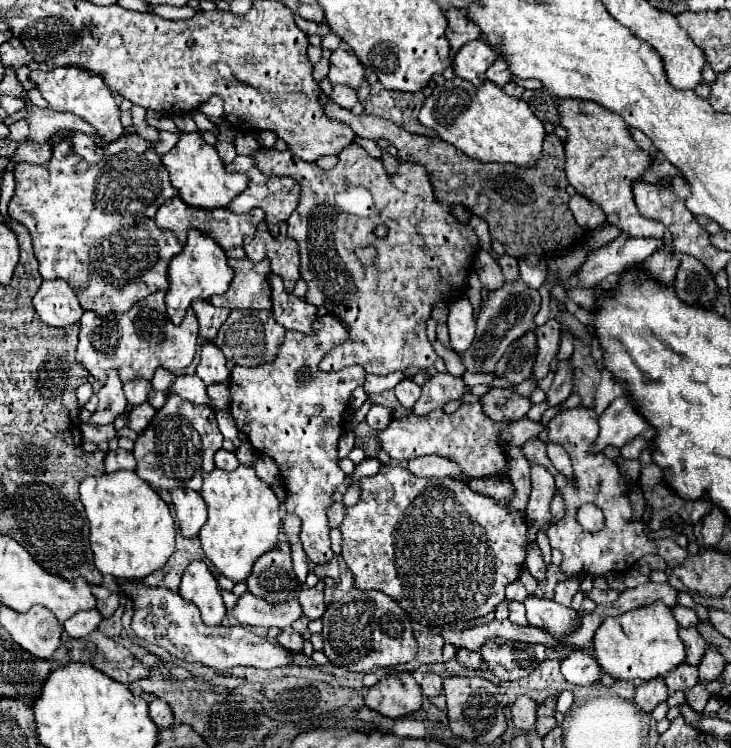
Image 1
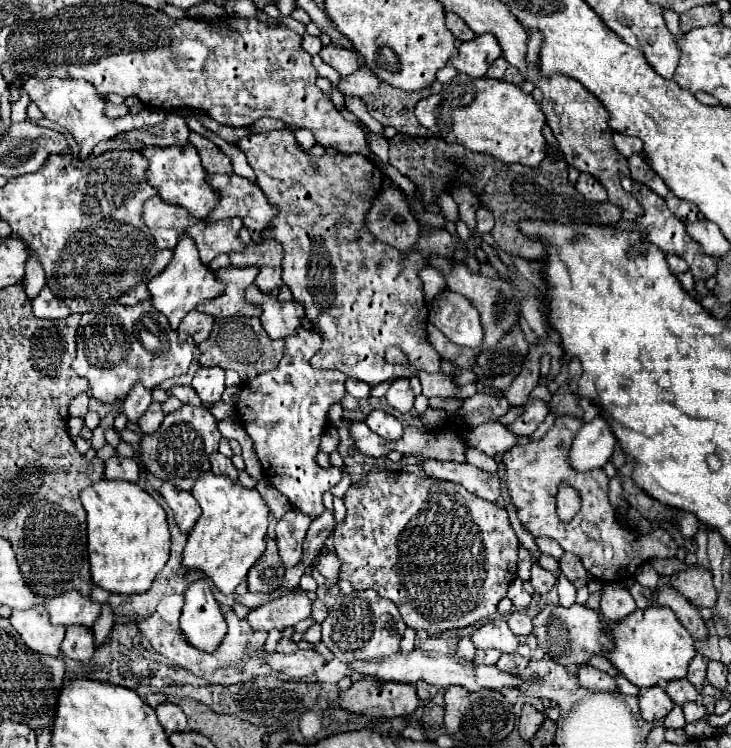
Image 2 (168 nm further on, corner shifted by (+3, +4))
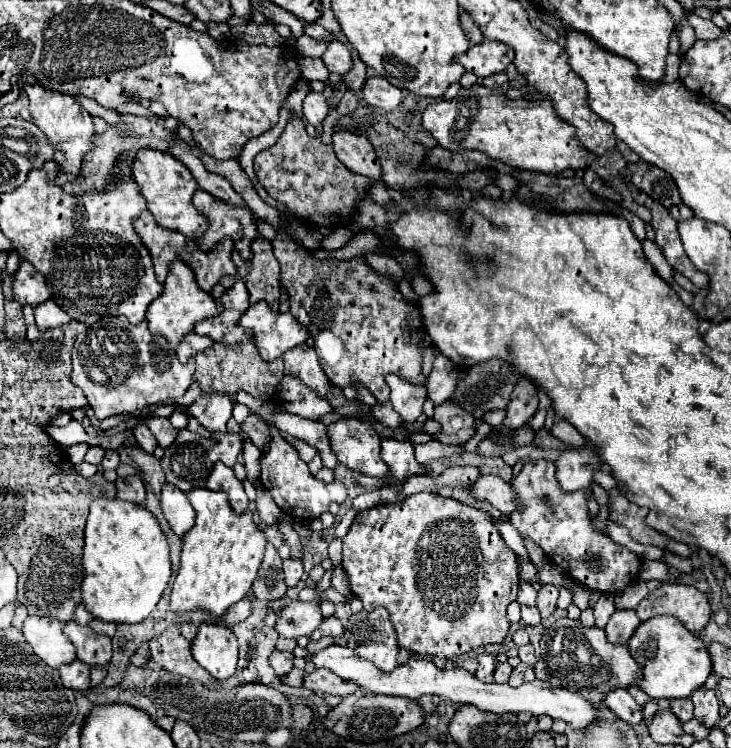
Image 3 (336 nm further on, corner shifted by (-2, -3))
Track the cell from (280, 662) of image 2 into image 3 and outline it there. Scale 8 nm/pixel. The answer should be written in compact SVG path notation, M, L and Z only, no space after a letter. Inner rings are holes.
M313 670L311 674L305 674L303 688L309 688L321 694L339 694L339 696L347 696L357 690L357 686L351 680L337 678L337 674L329 670Z

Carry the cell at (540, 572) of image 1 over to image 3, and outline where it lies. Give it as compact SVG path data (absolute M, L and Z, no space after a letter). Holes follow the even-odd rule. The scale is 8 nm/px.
M543 584L539 594L537 594L537 608L541 610L541 618L549 618L555 612L555 604L557 604L557 586L553 584Z

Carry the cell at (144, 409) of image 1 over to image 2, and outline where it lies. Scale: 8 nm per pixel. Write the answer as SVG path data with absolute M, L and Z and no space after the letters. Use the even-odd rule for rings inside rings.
M152 403L148 407L148 411L144 413L144 417L140 419L138 427L140 427L142 433L152 433L152 431L156 431L160 427L162 421L164 421L164 411L162 411L160 403Z

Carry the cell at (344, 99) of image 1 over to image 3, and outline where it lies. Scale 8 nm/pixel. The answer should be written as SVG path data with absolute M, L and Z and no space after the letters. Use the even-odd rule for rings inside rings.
M373 74L365 80L361 94L363 94L363 98L367 100L369 106L383 108L383 110L393 110L403 100L401 90L395 88L393 84L389 84L385 78L377 76L377 74Z

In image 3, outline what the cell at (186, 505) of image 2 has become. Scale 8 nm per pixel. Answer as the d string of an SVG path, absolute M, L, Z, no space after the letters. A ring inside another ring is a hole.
M173 484L163 486L161 508L163 508L167 522L171 524L171 530L177 536L185 536L193 528L195 510L193 510L193 506L189 506L187 496L179 488L175 488Z

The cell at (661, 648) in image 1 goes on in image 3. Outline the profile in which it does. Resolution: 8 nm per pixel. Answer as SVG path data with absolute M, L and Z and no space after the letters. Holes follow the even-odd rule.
M657 616L641 622L637 634L627 642L631 656L641 666L641 682L637 686L651 698L687 698L695 688L701 688L711 674L711 658L705 642L689 634L677 618Z

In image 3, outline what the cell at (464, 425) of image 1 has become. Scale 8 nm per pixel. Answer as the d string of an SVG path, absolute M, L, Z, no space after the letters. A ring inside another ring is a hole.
M343 418L327 428L337 460L353 472L385 478L385 462L381 462L381 437L373 426L359 418Z

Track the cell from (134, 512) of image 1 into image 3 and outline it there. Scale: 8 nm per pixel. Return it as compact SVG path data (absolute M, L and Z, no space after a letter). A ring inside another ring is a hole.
M97 498L91 502L85 526L83 570L83 604L95 618L141 622L153 612L169 582L169 542L157 518L147 508L119 498Z

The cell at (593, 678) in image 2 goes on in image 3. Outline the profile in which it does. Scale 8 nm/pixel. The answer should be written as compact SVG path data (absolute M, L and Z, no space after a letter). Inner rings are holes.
M611 690L609 694L605 694L605 706L629 724L639 724L643 718L641 706L633 700L633 696L627 690Z

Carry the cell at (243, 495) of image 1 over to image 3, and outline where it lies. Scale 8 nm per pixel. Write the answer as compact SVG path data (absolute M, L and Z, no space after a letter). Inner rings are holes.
M193 488L187 498L197 512L197 520L183 536L181 566L171 590L171 610L189 612L201 606L217 616L223 616L229 606L245 598L251 590L265 554L267 538L255 524L253 512L247 510L245 514L237 514L229 506L229 496L225 492Z

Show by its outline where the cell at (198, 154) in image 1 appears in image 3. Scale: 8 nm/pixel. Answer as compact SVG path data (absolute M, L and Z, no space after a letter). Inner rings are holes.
M151 148L139 150L135 156L135 162L133 162L133 178L137 180L139 190L147 200L147 210L153 212L155 220L161 226L177 230L177 232L185 234L187 238L199 238L207 230L207 226L209 226L207 222L181 222L181 216L183 216L181 212L183 210L189 212L189 208L193 208L191 198L199 186L197 186L197 180L193 178L193 174L189 172L189 168L183 162L179 162L177 158L173 158L169 152L157 152Z

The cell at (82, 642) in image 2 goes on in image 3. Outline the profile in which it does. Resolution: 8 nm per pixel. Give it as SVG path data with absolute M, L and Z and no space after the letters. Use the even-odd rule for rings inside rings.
M81 660L69 662L69 664L59 668L63 684L67 688L75 688L75 690L87 690L89 688L89 672L91 672L91 666L81 662Z

